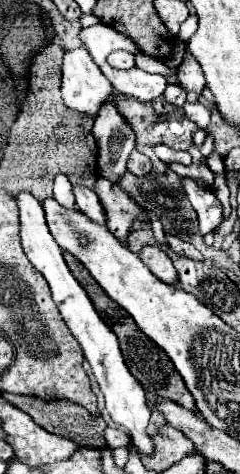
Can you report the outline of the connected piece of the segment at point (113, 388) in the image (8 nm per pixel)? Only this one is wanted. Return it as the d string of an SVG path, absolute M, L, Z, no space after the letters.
M20 191L16 195L16 201L18 201L18 211L20 211L20 237L22 237L24 253L30 259L30 263L48 281L48 285L52 289L52 299L58 305L62 319L66 321L70 333L80 343L84 359L90 363L90 369L92 369L92 373L94 373L94 377L100 385L100 391L106 399L106 411L110 413L114 423L120 423L122 427L126 427L130 431L130 439L132 439L132 445L136 447L136 451L150 455L154 451L154 445L152 445L150 435L146 433L148 419L150 419L150 409L148 409L146 399L144 399L146 393L144 393L142 385L128 371L128 367L122 359L116 335L100 319L90 297L82 289L82 285L72 277L72 273L70 273L70 269L68 269L68 265L62 257L62 249L58 247L58 243L54 241L54 237L48 231L48 225L46 225L46 219L44 219L44 209L42 209L40 201L36 197L32 197L32 193L28 193L28 191Z

